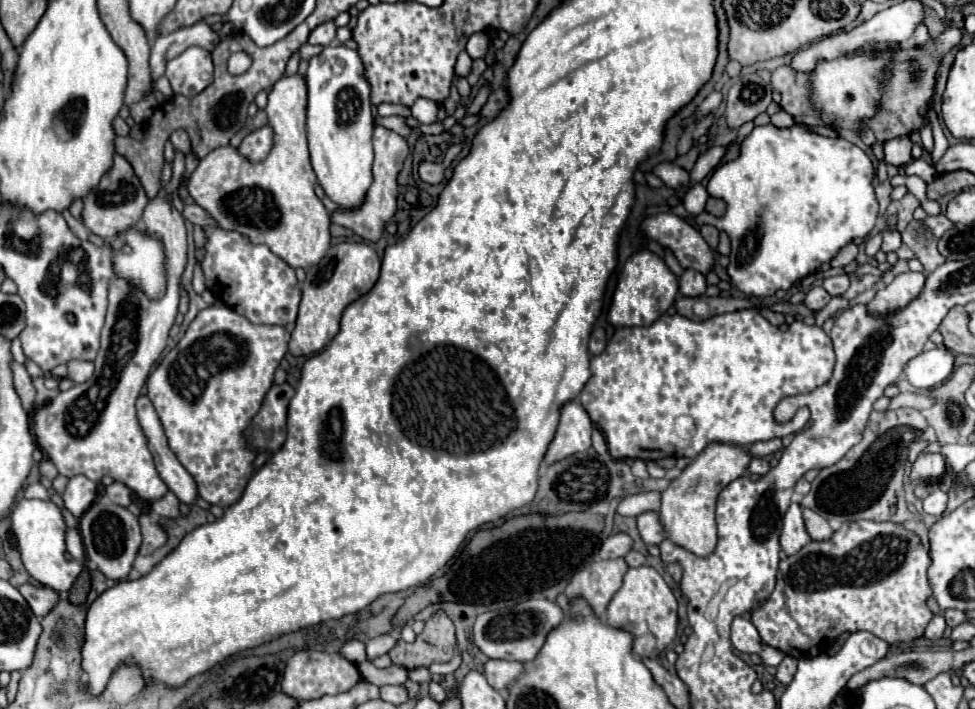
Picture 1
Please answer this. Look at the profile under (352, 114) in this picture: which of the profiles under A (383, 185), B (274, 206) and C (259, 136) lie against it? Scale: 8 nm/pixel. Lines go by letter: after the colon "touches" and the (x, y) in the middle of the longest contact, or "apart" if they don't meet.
A: touches (372, 176)
B: touches (306, 132)
C: apart

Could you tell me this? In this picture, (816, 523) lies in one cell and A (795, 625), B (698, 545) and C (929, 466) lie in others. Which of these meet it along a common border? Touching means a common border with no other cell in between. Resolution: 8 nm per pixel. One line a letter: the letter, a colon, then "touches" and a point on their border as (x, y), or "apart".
A: touches (825, 539)
B: apart
C: apart

